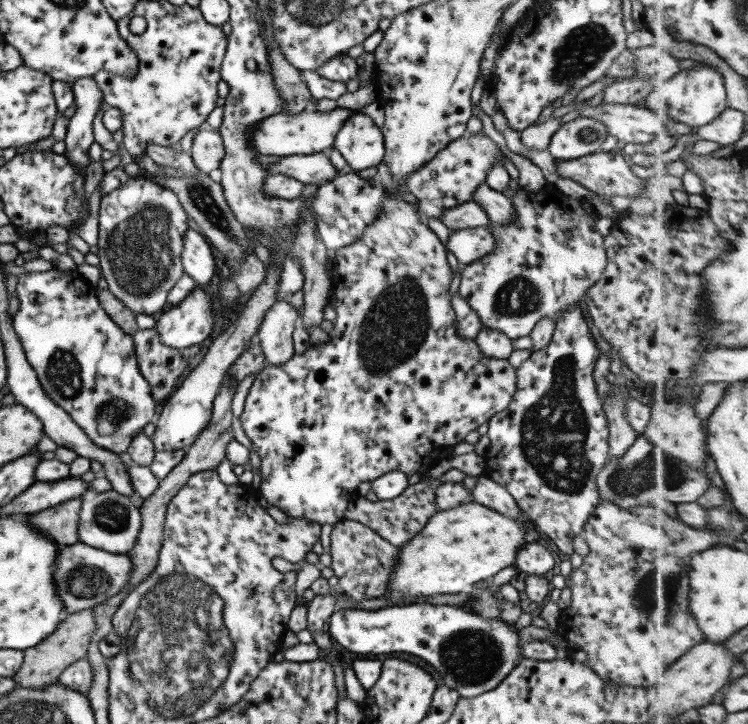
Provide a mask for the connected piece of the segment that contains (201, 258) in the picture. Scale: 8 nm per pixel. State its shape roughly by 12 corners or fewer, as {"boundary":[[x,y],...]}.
{"boundary":[[191,225],[180,264],[199,284],[217,270],[207,240]]}

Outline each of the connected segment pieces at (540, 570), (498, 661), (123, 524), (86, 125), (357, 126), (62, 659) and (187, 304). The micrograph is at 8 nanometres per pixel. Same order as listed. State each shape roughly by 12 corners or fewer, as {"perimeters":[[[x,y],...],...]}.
{"perimeters":[[[523,543],[513,564],[527,575],[549,575],[553,558],[538,543]],[[465,606],[339,609],[357,654],[407,652],[471,698],[521,660],[517,629]],[[113,489],[89,495],[77,540],[127,553],[140,529],[138,507]],[[92,77],[70,87],[62,155],[77,172],[89,164],[91,122],[103,102]],[[361,110],[335,133],[332,148],[355,172],[376,166],[383,135]],[[93,609],[65,615],[39,644],[22,650],[18,688],[53,685],[84,658]],[[193,289],[156,317],[162,346],[182,349],[211,335],[211,297]]]}

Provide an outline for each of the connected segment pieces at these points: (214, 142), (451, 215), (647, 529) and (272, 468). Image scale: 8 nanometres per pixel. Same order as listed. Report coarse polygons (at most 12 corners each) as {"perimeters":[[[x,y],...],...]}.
{"perimeters":[[[209,128],[195,133],[190,151],[204,174],[225,156],[221,135]],[[473,200],[445,210],[439,221],[450,232],[490,222]],[[598,504],[558,636],[648,690],[705,641],[669,506]],[[387,190],[330,254],[326,344],[238,417],[257,492],[335,524],[436,464],[515,371],[456,334],[445,248]]]}

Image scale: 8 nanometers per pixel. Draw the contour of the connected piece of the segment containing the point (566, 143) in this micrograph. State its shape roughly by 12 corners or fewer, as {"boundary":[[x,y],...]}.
{"boundary":[[579,116],[553,132],[547,152],[576,159],[597,152],[601,121]]}

